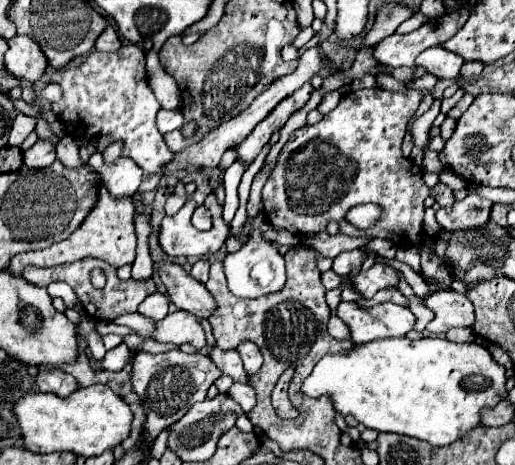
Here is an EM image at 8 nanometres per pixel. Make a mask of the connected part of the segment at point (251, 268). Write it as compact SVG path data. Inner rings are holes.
M258 229L252 231L248 241L252 241L252 243L246 243L240 251L226 255L226 259L224 259L224 273L228 279L228 289L236 297L248 297L248 295L262 297L262 295L268 295L268 293L282 289L282 285L286 281L282 255L276 251L276 247L272 243L268 243L260 237Z

